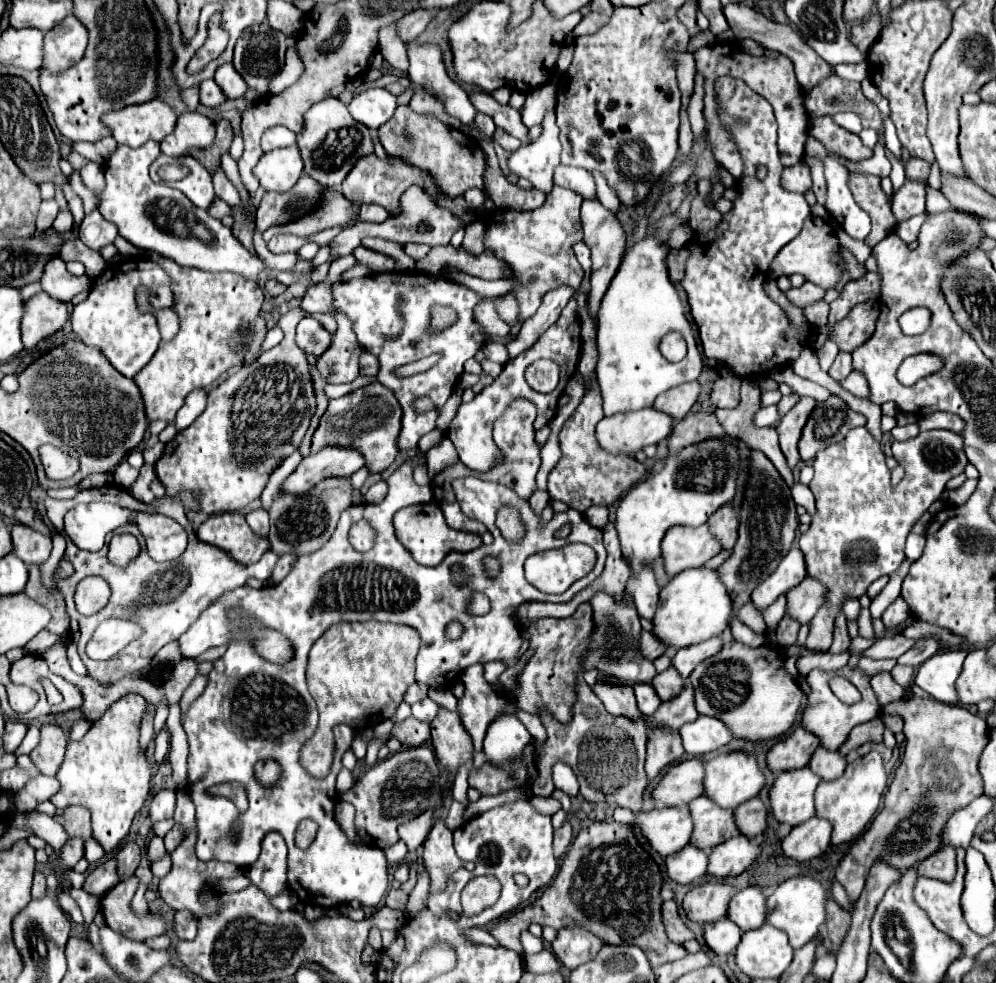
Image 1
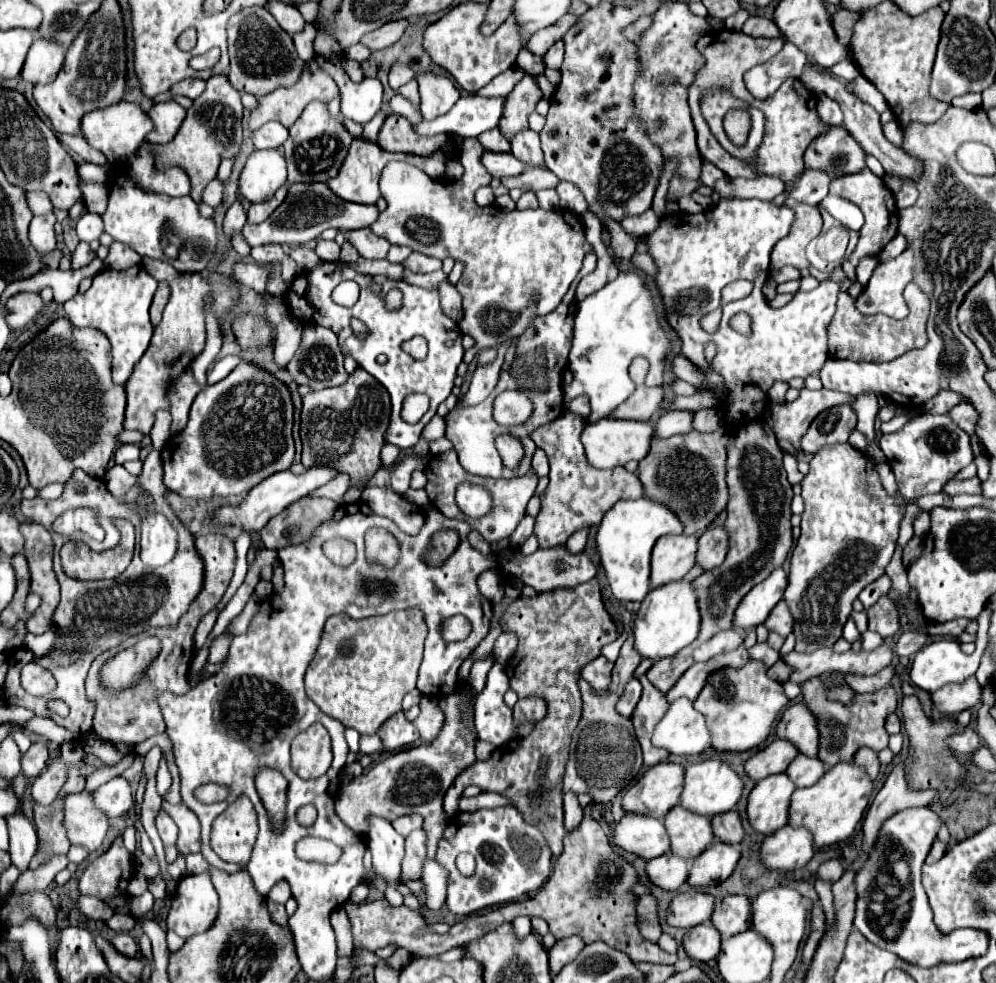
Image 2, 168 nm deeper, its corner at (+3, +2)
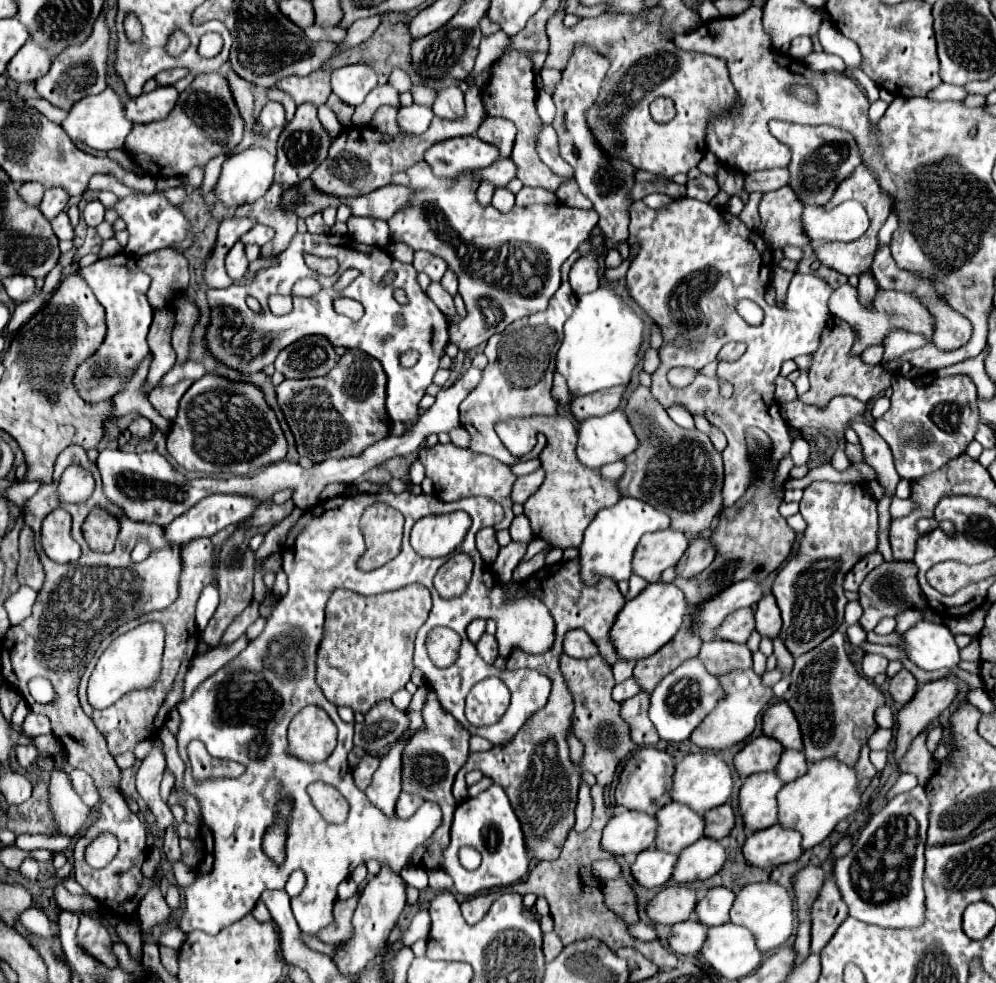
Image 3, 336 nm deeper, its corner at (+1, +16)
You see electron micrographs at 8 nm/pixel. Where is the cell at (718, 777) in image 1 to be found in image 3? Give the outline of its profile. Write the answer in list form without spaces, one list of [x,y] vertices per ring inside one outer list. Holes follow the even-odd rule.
[[[697,752],[697,754],[687,754],[675,770],[673,776],[673,788],[671,788],[671,800],[687,804],[695,812],[703,814],[719,804],[725,804],[731,796],[733,790],[733,776],[731,768],[725,764],[721,756],[715,752]]]

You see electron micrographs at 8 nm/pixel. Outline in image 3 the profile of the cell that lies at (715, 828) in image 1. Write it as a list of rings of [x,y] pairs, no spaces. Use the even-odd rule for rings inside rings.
[[[669,802],[655,814],[659,822],[659,836],[655,848],[679,854],[703,836],[703,816],[679,802]]]

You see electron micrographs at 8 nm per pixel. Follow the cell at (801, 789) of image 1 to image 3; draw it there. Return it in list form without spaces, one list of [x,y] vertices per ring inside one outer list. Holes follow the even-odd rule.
[[[777,770],[751,774],[739,792],[739,812],[745,828],[755,832],[777,824],[777,792],[783,788]]]

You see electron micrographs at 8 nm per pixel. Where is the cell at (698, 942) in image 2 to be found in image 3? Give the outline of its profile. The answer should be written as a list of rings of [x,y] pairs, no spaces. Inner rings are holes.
[[[685,920],[671,926],[669,946],[675,954],[689,956],[697,954],[707,940],[707,926],[699,920]]]

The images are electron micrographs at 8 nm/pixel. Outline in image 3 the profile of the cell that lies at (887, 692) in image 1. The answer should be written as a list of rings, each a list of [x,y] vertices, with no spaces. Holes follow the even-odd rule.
[[[841,628],[841,632],[833,632],[831,638],[795,660],[791,686],[785,700],[801,724],[805,744],[803,752],[811,764],[823,758],[835,758],[847,766],[853,766],[859,758],[861,746],[879,728],[875,722],[875,710],[885,704],[885,696],[875,684],[857,674],[855,666],[845,654],[843,644],[845,632]]]

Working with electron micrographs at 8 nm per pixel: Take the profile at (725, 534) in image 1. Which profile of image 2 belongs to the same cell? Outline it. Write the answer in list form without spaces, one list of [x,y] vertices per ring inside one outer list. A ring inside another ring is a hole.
[[[711,524],[701,536],[699,536],[699,548],[695,556],[695,564],[703,570],[713,570],[719,566],[727,556],[727,534],[723,526]]]

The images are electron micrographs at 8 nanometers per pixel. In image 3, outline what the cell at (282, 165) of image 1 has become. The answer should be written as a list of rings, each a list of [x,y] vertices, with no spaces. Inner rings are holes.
[[[253,146],[253,148],[247,148],[243,152],[239,152],[239,154],[229,156],[225,160],[225,164],[221,168],[221,176],[219,176],[217,184],[215,184],[215,194],[227,206],[241,206],[241,204],[247,204],[247,202],[255,202],[273,184],[275,162],[277,162],[275,154],[271,154],[263,146]]]

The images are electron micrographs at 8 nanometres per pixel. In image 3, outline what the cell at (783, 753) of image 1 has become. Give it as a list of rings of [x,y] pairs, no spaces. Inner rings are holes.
[[[759,736],[735,756],[735,768],[739,770],[741,778],[747,778],[755,772],[767,772],[777,766],[781,754],[783,746],[775,738]]]

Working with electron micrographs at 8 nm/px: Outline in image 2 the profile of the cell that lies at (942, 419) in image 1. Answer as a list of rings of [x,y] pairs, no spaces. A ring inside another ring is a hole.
[[[957,404],[957,406],[949,412],[949,416],[951,416],[969,436],[975,432],[979,414],[977,414],[977,410],[975,410],[973,406],[969,406],[969,404]]]

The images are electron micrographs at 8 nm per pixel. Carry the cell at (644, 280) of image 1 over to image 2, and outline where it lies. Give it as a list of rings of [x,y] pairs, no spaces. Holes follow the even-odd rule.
[[[627,270],[609,282],[595,294],[579,302],[575,314],[573,342],[569,350],[569,370],[573,372],[573,382],[563,390],[565,404],[575,396],[587,396],[591,402],[589,422],[605,418],[613,408],[617,408],[629,394],[633,394],[635,384],[627,374],[633,358],[643,356],[649,360],[649,372],[645,378],[647,386],[663,384],[665,356],[671,348],[667,326],[663,316],[655,312],[659,298],[645,288],[637,270]]]

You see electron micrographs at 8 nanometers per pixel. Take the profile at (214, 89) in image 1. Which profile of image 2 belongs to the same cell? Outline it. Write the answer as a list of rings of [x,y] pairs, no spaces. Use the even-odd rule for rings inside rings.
[[[189,78],[189,80],[177,82],[177,84],[171,88],[171,94],[183,94],[183,96],[189,96],[189,98],[193,100],[193,98],[197,98],[203,90],[205,90],[205,82],[203,82],[203,80]]]

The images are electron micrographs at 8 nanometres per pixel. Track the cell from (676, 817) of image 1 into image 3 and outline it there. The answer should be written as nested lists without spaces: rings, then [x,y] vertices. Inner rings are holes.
[[[623,810],[615,814],[603,828],[601,844],[613,856],[639,854],[653,846],[657,836],[655,816],[647,816],[635,810]]]

